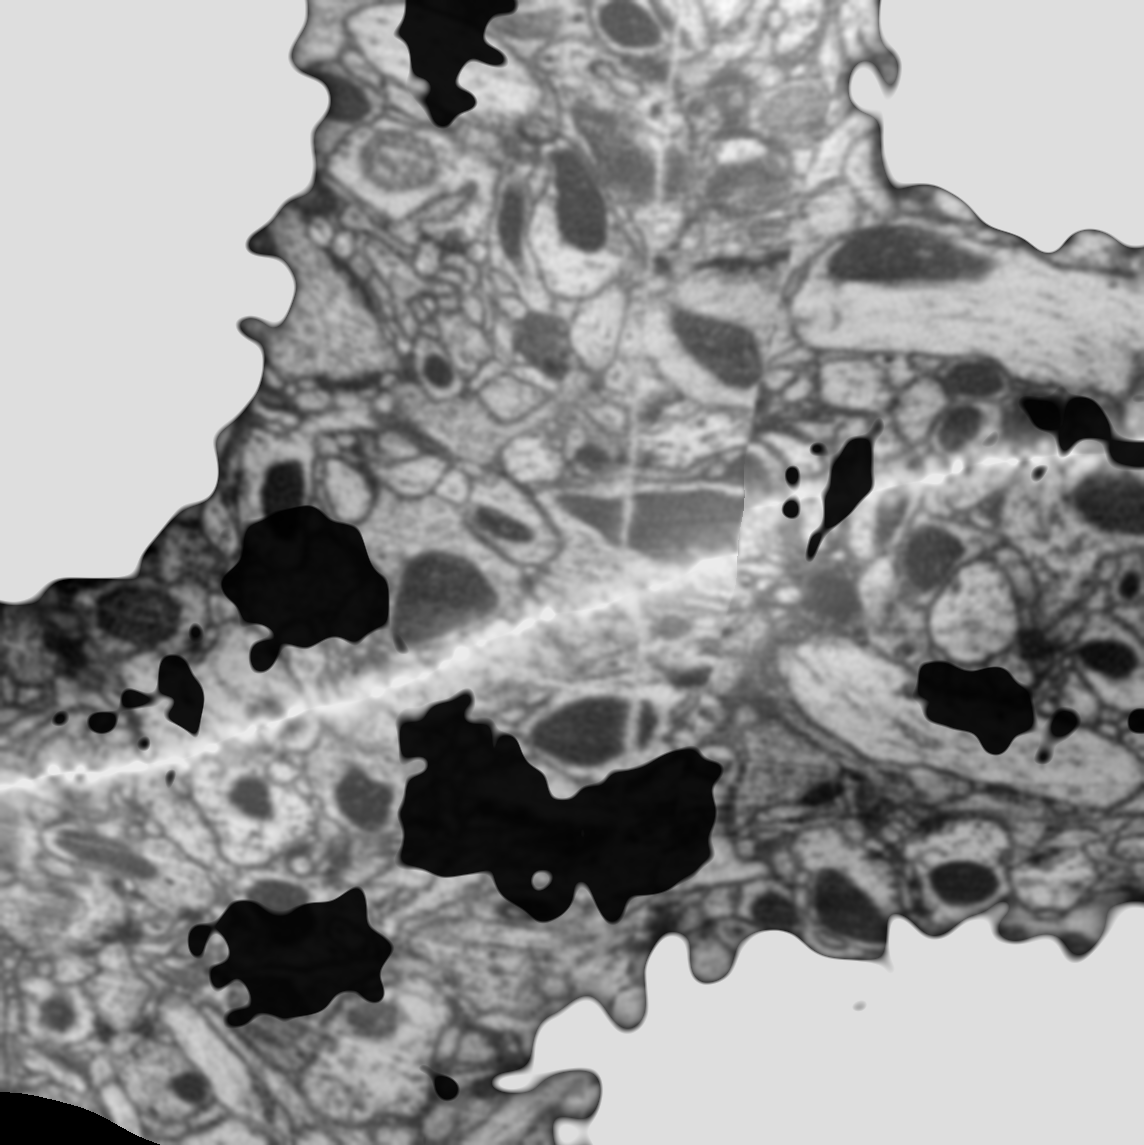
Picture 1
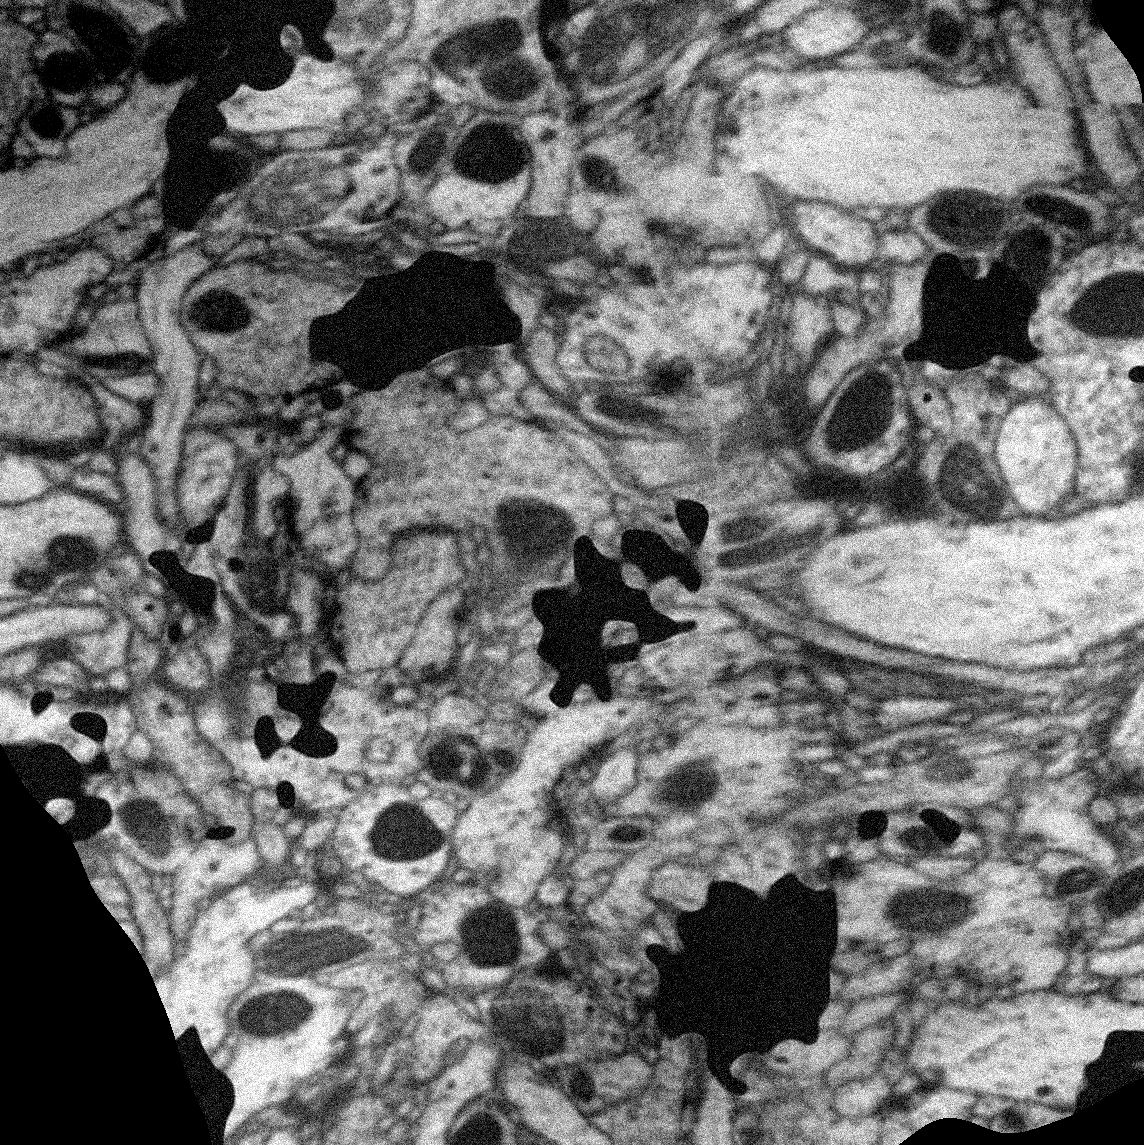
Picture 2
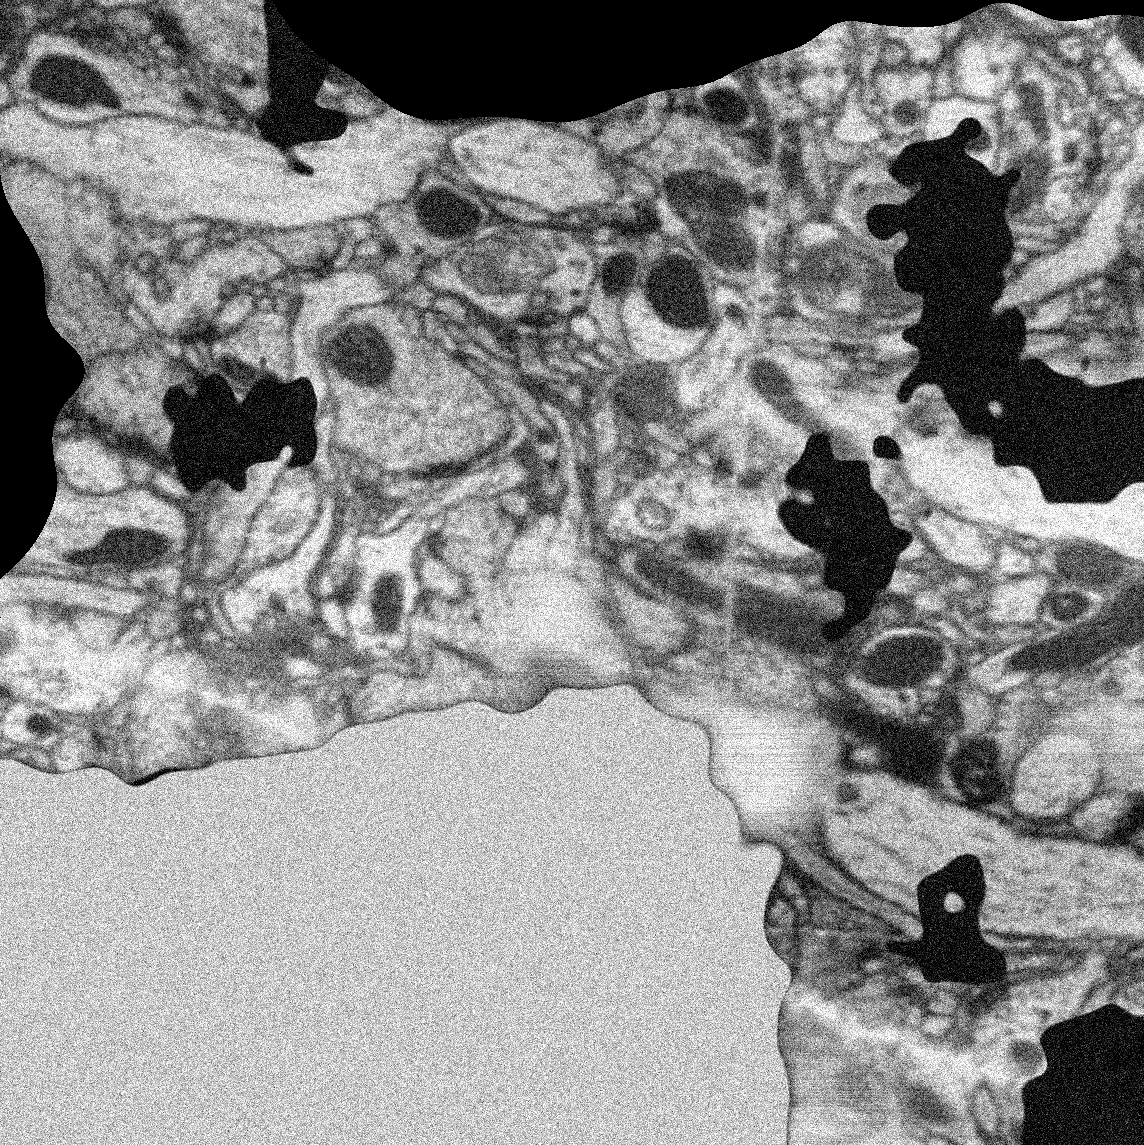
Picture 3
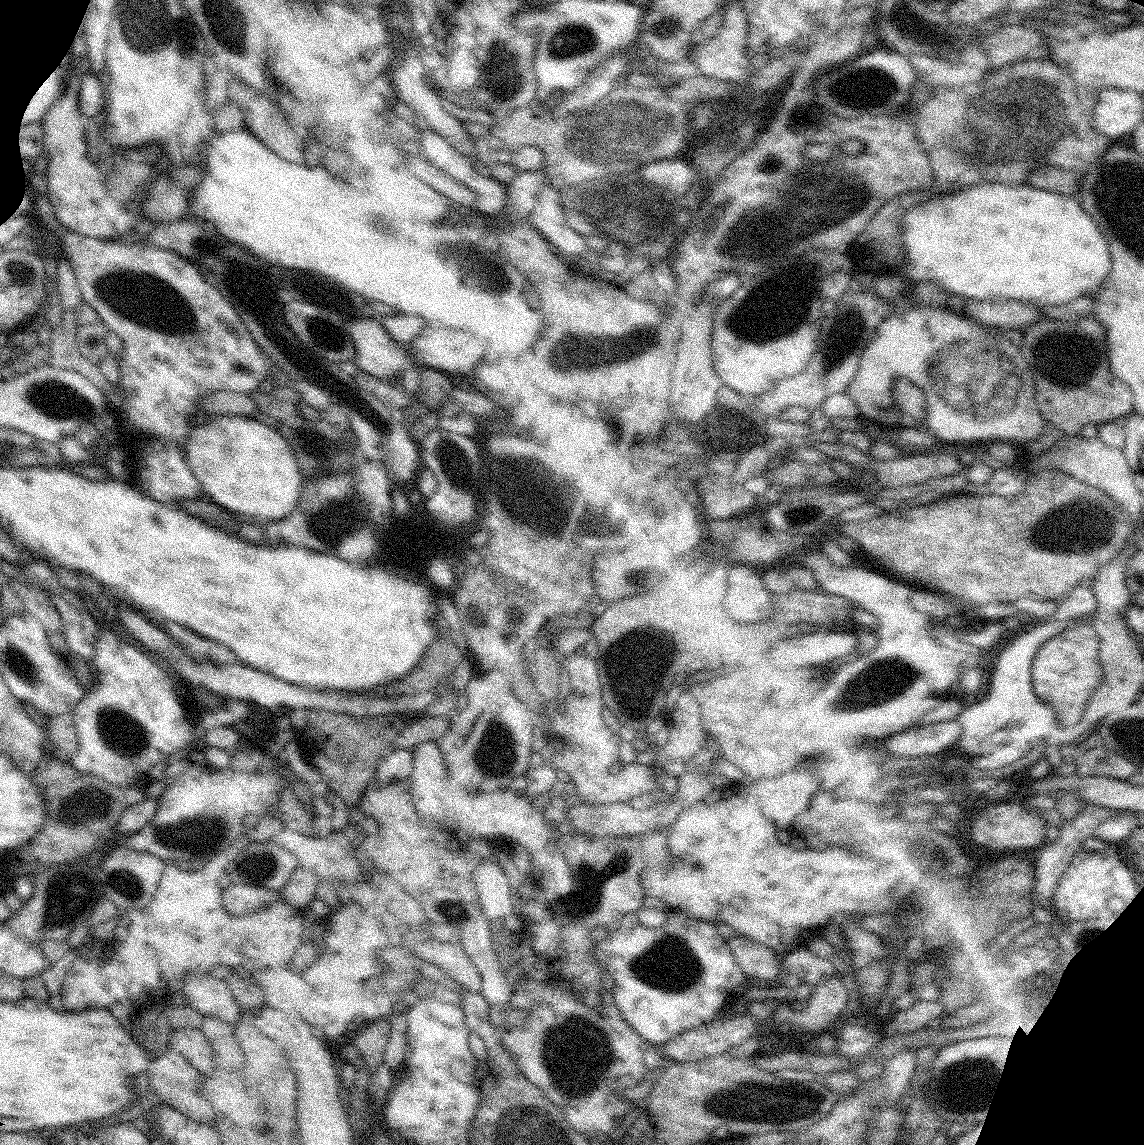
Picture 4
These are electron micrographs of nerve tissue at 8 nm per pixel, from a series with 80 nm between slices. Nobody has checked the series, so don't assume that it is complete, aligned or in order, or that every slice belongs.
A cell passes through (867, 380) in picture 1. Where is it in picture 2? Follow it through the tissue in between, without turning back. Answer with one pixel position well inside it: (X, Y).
(849, 239)

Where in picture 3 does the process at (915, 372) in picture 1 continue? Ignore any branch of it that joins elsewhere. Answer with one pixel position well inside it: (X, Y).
(1015, 562)

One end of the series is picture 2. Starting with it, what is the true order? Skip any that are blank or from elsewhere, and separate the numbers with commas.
2, 3, 4, 1

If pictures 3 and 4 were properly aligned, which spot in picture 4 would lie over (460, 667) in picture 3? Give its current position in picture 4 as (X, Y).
(727, 679)

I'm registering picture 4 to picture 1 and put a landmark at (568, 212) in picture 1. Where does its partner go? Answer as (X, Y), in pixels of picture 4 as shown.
(785, 314)

